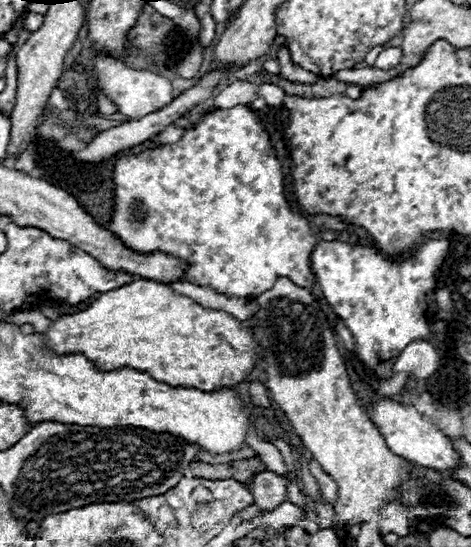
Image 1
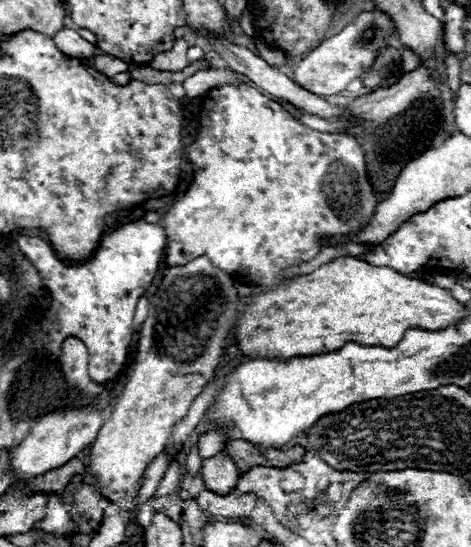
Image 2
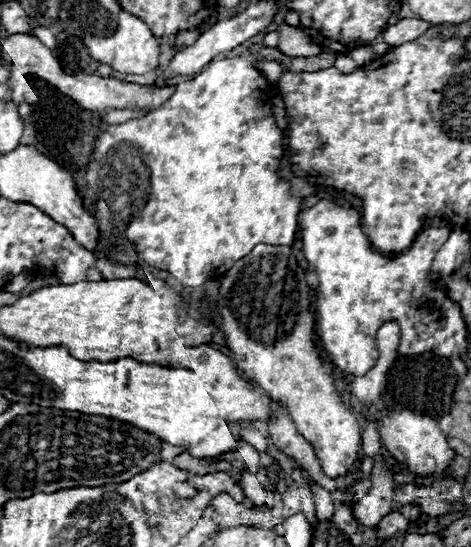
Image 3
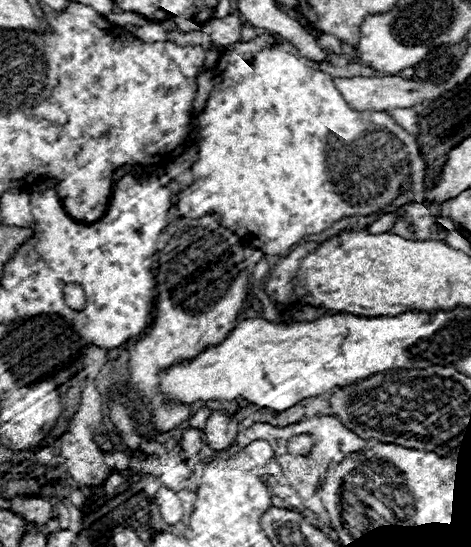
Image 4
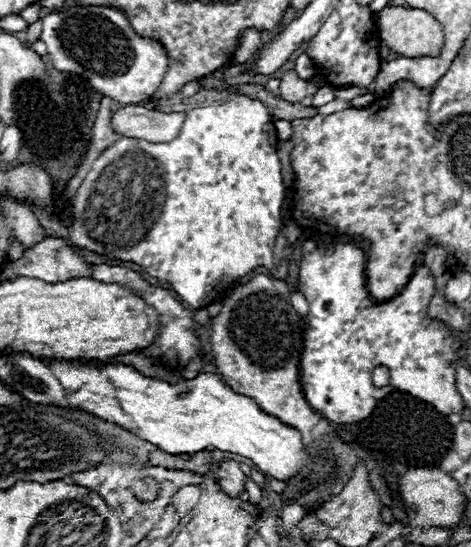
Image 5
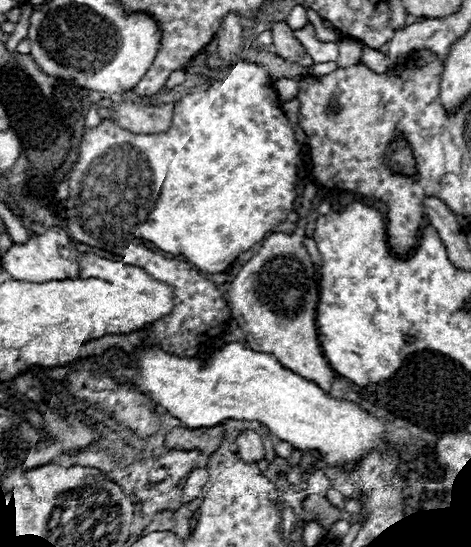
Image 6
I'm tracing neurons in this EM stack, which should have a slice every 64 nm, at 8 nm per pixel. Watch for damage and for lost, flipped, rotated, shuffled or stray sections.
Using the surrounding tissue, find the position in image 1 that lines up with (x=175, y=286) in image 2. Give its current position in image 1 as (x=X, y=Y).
(x=303, y=302)

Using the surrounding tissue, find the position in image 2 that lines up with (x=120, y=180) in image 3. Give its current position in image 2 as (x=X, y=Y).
(x=347, y=187)

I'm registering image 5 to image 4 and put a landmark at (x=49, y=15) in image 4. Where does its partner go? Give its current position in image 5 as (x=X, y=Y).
(x=436, y=90)

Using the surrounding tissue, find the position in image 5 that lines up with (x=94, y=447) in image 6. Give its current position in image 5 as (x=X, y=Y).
(x=75, y=466)

